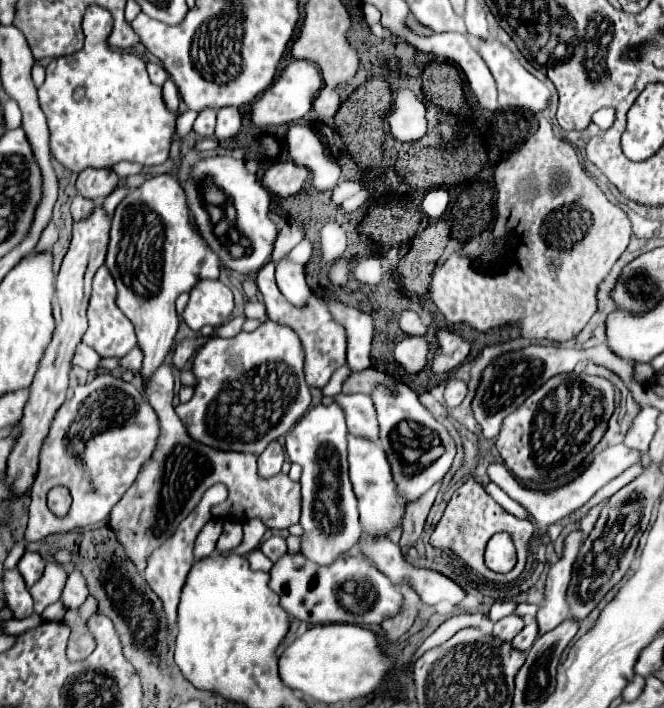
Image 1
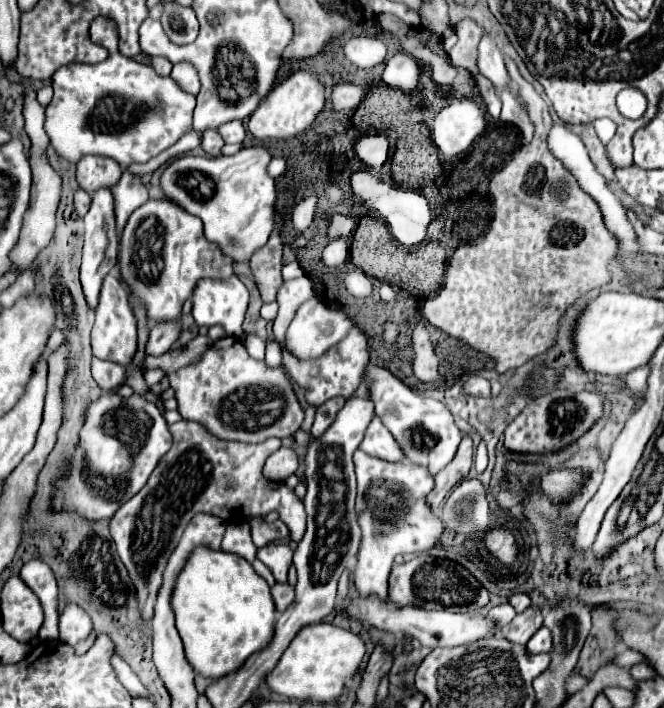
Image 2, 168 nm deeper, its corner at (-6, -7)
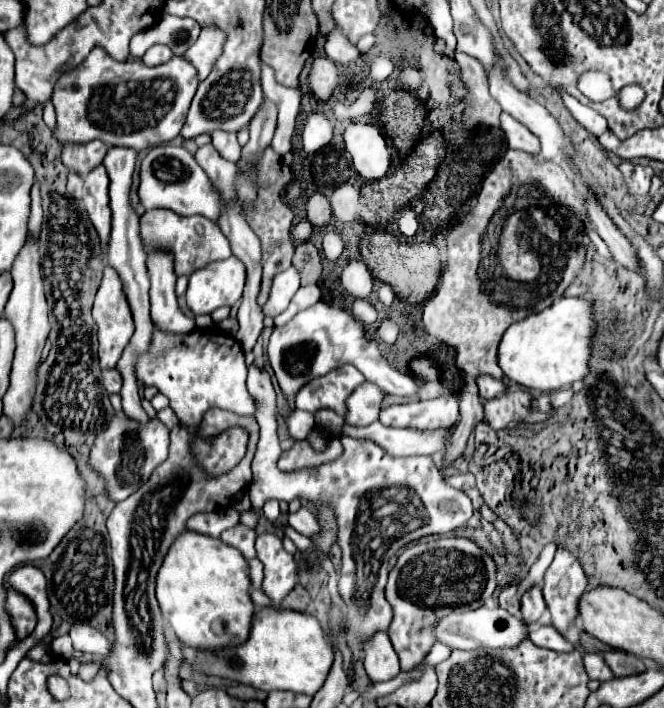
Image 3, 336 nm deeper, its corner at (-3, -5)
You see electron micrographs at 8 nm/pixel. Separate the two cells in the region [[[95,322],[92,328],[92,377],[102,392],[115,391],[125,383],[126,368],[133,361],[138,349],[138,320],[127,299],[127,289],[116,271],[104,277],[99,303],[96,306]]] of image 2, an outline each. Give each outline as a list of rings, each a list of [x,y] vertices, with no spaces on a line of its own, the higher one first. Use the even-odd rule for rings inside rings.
[[[116,271],[108,273],[104,277],[99,303],[93,313],[95,322],[91,335],[92,356],[104,361],[113,361],[113,363],[127,368],[136,356],[139,345],[138,320],[127,299],[127,289],[123,286]]]
[[[93,357],[92,361],[92,377],[102,388],[102,392],[115,391],[123,383],[125,383],[126,368],[113,361],[104,361]]]

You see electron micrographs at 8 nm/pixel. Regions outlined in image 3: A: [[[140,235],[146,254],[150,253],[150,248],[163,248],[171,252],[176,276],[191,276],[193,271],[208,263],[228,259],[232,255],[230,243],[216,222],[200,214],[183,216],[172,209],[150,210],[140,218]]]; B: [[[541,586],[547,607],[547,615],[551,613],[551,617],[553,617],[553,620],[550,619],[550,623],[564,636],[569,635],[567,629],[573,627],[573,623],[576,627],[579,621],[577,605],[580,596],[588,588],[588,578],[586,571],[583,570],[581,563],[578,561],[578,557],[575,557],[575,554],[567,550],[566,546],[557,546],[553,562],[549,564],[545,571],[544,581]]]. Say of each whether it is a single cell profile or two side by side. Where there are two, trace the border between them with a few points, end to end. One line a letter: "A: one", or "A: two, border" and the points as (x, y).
A: one
B: one

